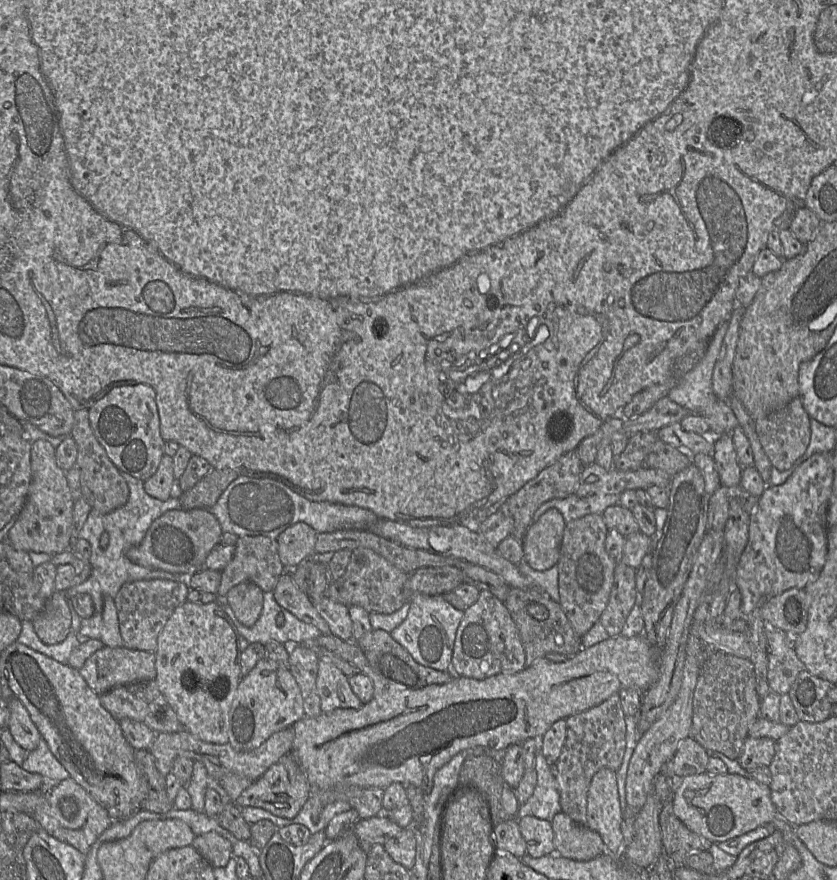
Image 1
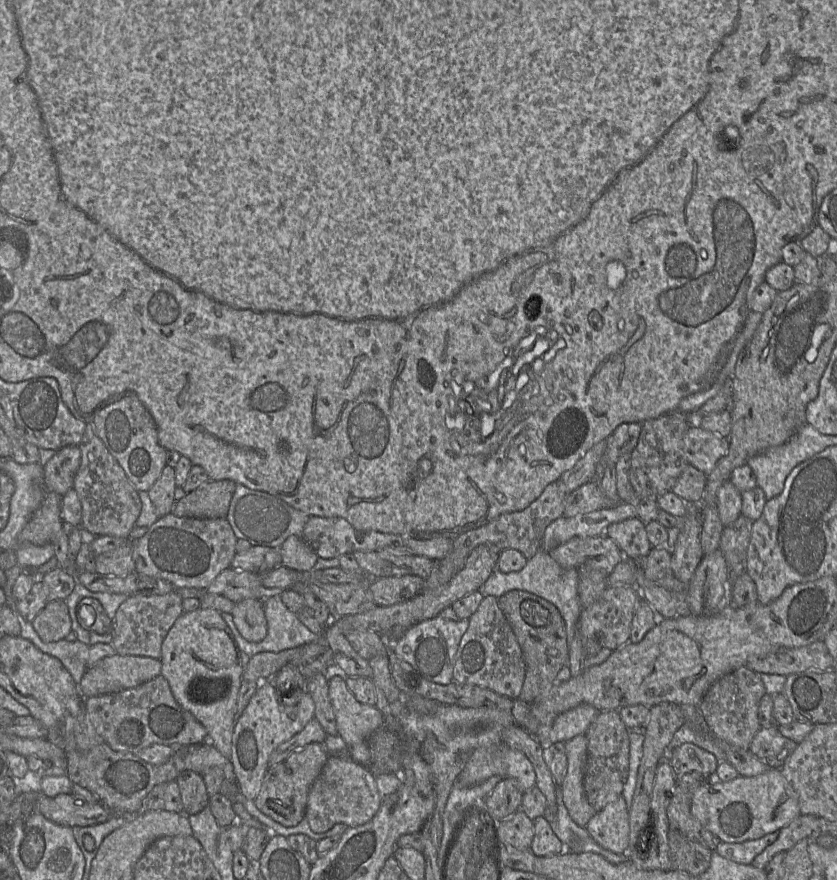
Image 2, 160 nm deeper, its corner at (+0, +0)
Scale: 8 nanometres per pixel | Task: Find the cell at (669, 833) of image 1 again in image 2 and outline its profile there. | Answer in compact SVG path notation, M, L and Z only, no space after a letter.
M690 772L677 777L674 791L667 803L666 813L669 828L678 830L689 840L715 851L722 841L707 830L691 813L695 790L708 781L708 777L699 772Z

